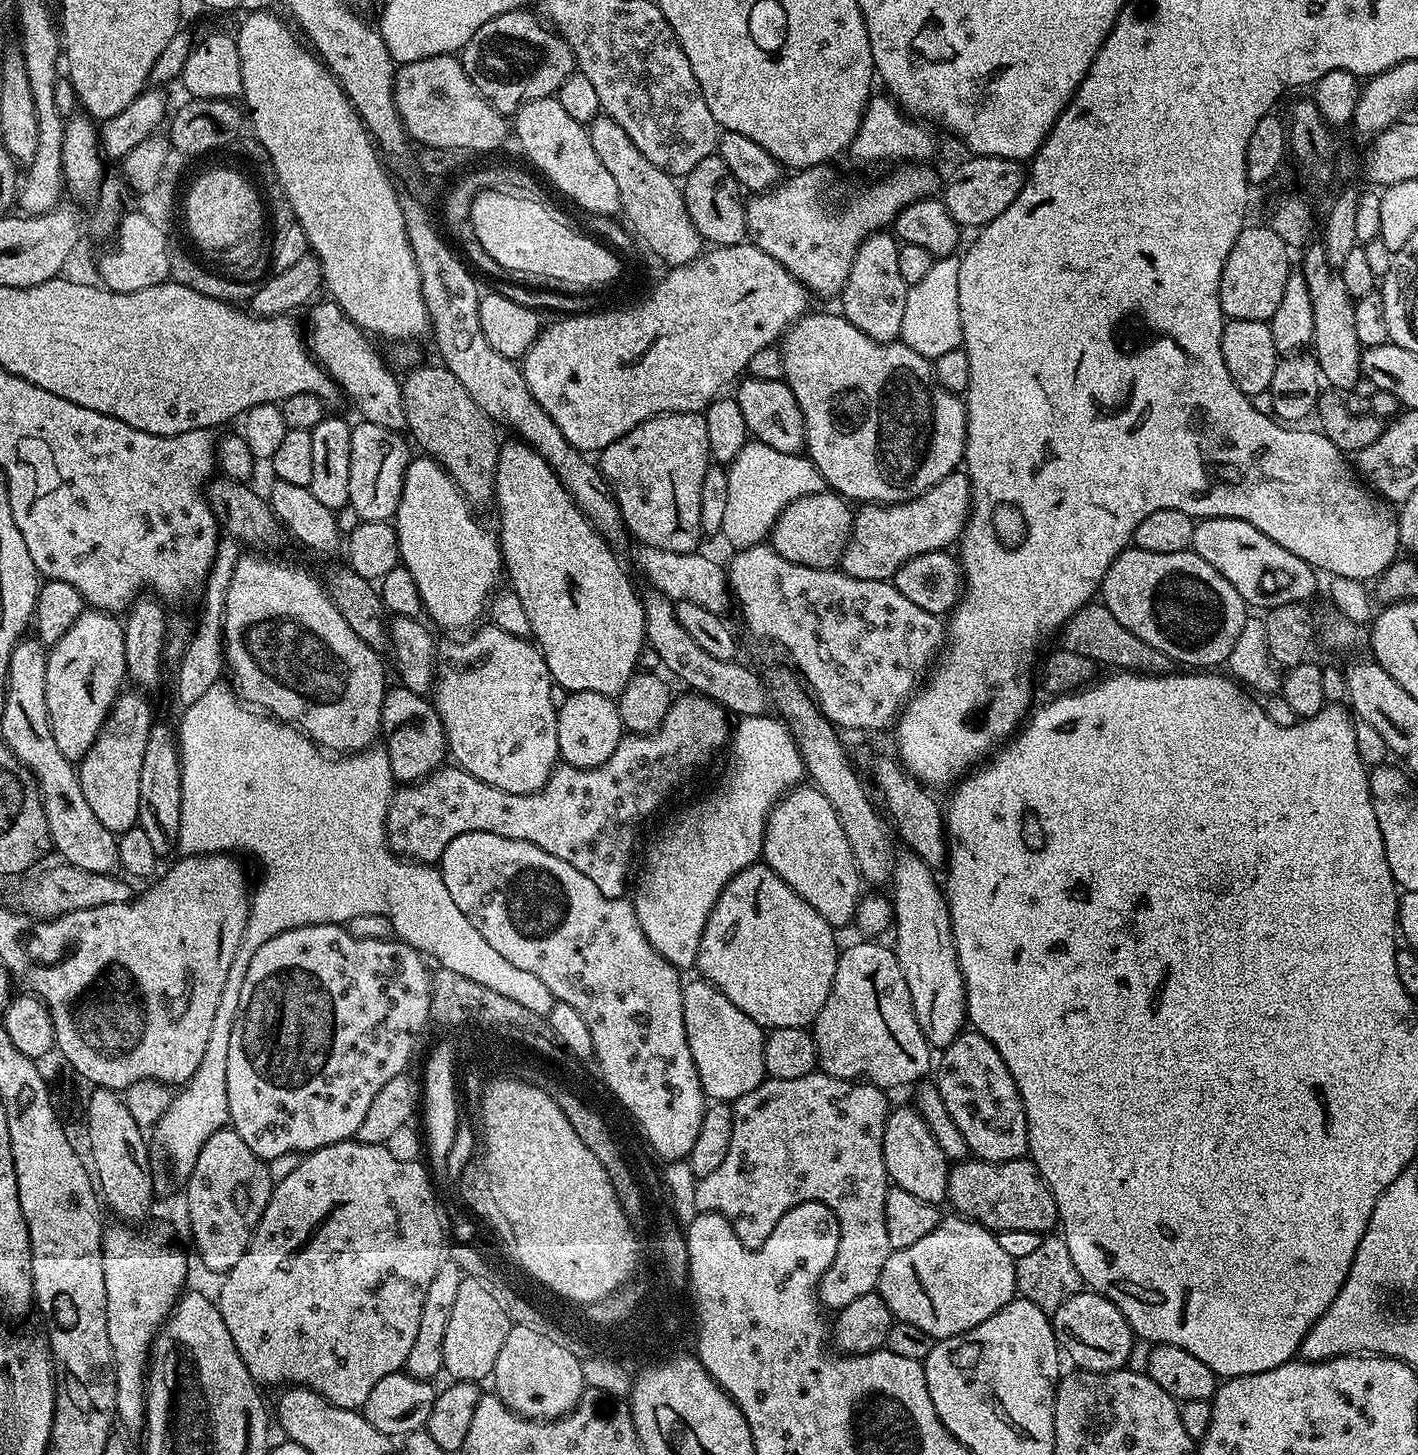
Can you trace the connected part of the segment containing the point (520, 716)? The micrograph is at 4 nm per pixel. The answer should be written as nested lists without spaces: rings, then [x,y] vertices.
[[[491,622],[479,628],[468,634],[473,636],[457,644],[439,645],[435,657],[434,707],[444,727],[448,752],[459,767],[498,790],[530,794],[543,788],[560,755],[557,708],[551,698],[552,670],[546,666],[544,653],[531,639],[516,637]]]

